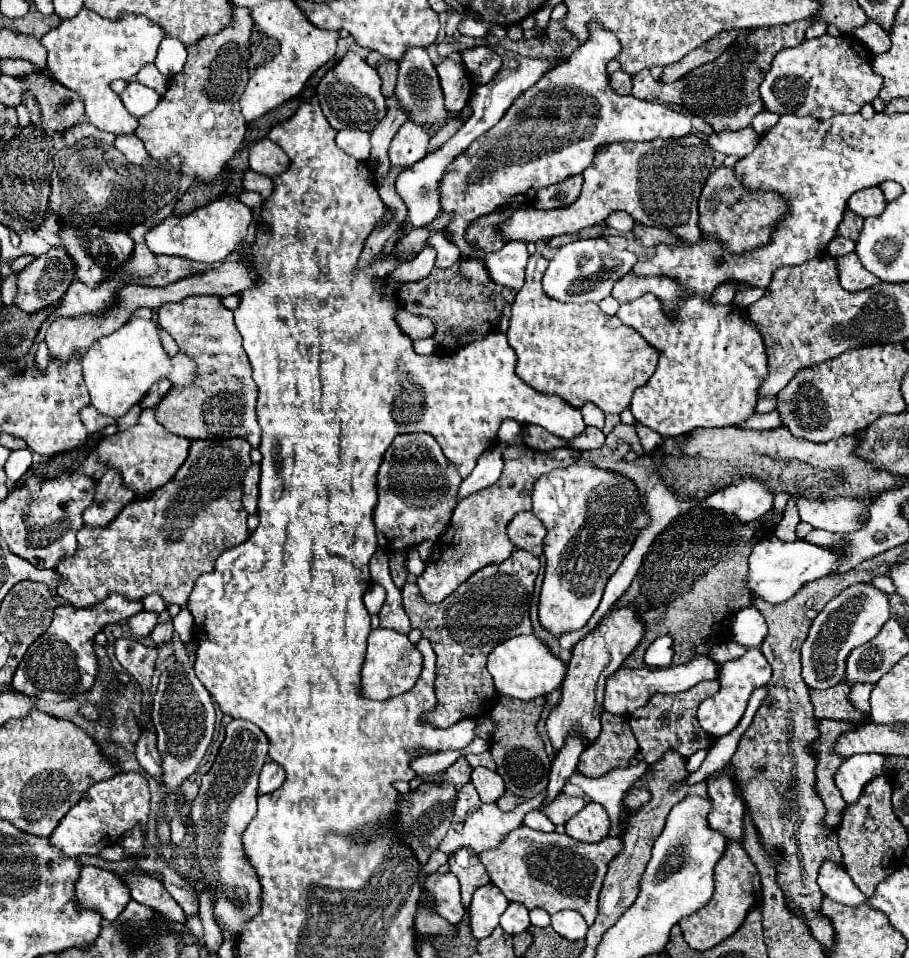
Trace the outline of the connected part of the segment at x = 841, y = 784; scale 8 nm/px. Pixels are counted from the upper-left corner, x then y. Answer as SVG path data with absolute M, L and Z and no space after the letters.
M877 753L851 755L835 773L835 783L847 803L857 803L863 787L883 773L885 757Z

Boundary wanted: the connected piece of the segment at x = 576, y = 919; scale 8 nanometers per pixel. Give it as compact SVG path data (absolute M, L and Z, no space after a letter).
M559 911L551 917L551 927L569 941L577 941L577 939L585 939L587 933L587 923L585 919L577 913L577 911Z

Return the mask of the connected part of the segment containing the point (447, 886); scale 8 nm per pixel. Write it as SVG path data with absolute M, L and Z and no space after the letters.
M433 873L425 879L423 891L433 899L435 911L449 923L459 923L465 915L465 907L459 897L459 881L449 873Z

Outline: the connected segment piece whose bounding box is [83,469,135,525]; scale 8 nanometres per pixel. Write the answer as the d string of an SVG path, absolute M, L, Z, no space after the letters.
M111 469L95 485L95 499L87 511L83 511L83 521L87 525L107 525L111 523L125 505L135 501L135 493L121 485L121 475Z

